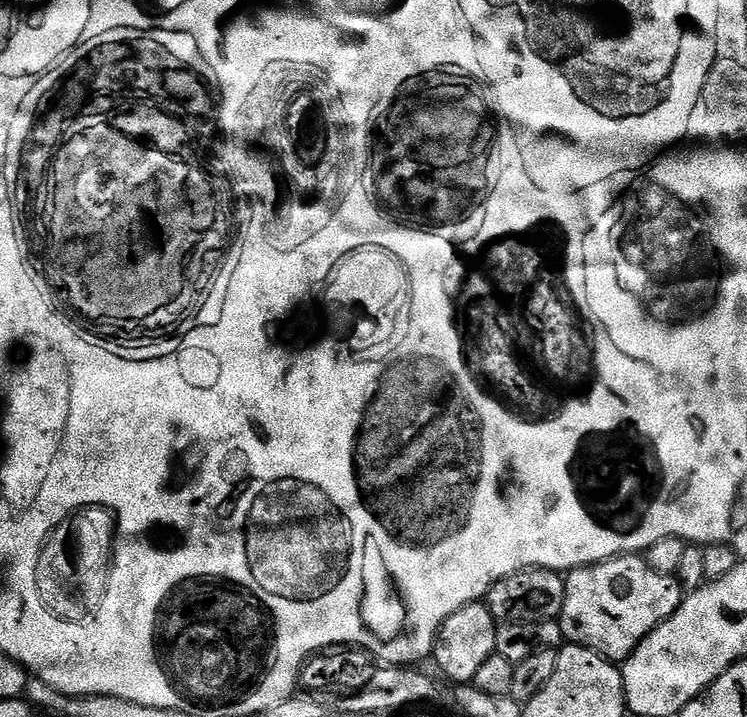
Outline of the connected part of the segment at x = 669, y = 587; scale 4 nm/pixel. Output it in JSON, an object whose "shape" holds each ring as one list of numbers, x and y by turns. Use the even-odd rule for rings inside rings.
{"shape":[[643,555,616,556,613,560,604,560,600,564,587,564,584,568,573,568,567,573,564,585,566,598,558,617,560,629,565,641,583,648,594,650,613,662,623,662,666,618,678,610,682,599,680,581,675,575,667,576,654,571]]}

